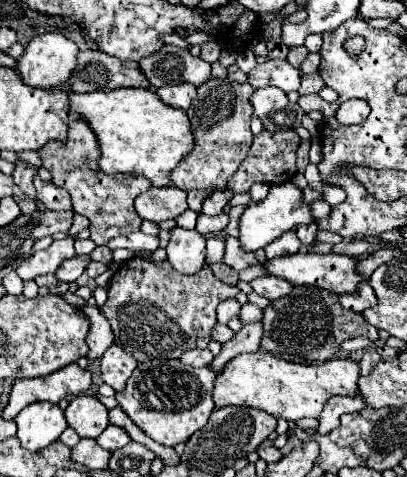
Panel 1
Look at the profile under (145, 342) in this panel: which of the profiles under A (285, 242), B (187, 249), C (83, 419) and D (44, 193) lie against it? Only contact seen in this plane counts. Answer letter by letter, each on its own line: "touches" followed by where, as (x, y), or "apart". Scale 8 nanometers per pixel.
A: apart
B: touches (181, 272)
C: apart
D: apart

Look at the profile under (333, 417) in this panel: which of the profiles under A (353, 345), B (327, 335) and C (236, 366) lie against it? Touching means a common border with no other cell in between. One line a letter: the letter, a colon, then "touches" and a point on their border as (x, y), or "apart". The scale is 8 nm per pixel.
A: apart
B: apart
C: touches (331, 397)

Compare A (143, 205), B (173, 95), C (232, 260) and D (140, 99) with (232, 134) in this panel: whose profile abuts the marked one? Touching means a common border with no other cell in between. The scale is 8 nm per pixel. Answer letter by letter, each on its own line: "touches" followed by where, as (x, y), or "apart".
A: touches (180, 189)
B: touches (193, 99)
C: apart
D: touches (192, 149)

